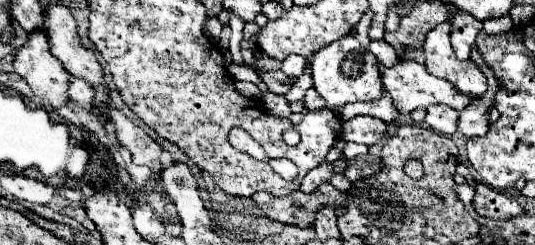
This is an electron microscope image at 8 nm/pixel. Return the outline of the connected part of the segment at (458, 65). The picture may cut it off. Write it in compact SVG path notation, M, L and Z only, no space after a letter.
M453 16L435 26L425 40L425 68L439 78L449 80L451 84L455 84L461 92L469 94L469 96L483 96L483 92L487 90L487 78L483 78L481 68L469 58L469 60L459 60L453 52L451 46L451 24L453 24Z

